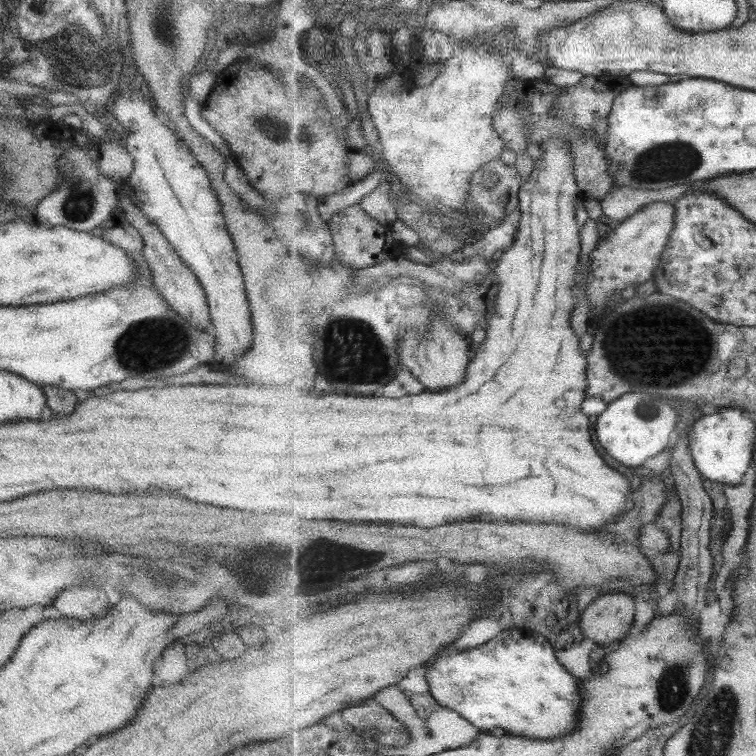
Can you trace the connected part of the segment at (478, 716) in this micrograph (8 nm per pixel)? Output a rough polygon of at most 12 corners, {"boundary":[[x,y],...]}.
{"boundary":[[531,630],[429,668],[436,701],[482,731],[576,730],[580,680]]}

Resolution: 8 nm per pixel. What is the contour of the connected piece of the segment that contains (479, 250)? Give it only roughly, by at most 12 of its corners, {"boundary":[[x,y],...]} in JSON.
{"boundary":[[506,221],[482,231],[464,248],[466,259],[496,253],[514,245],[520,225]]}

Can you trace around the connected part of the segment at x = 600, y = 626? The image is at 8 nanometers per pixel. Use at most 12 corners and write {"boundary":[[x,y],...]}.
{"boundary":[[628,594],[592,601],[583,632],[598,645],[616,646],[637,622]]}

